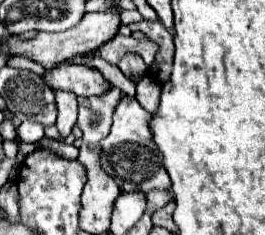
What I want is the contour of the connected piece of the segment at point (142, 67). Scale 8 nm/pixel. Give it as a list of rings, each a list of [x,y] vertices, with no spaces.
[[[126,54],[122,60],[120,60],[120,64],[118,64],[118,68],[130,78],[130,72],[134,72],[134,76],[138,74],[140,76],[140,80],[144,78],[142,76],[142,72],[146,72],[148,68],[146,68],[146,64],[144,64],[144,60],[138,56],[138,54]]]

